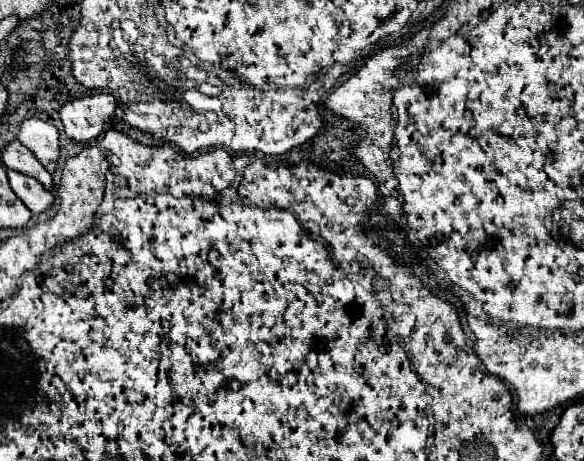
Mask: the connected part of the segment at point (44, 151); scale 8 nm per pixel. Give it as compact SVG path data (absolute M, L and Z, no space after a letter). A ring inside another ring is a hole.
M28 118L20 124L18 140L30 152L34 152L34 156L42 162L42 166L48 172L56 170L60 148L58 148L58 130L52 124L40 118Z

